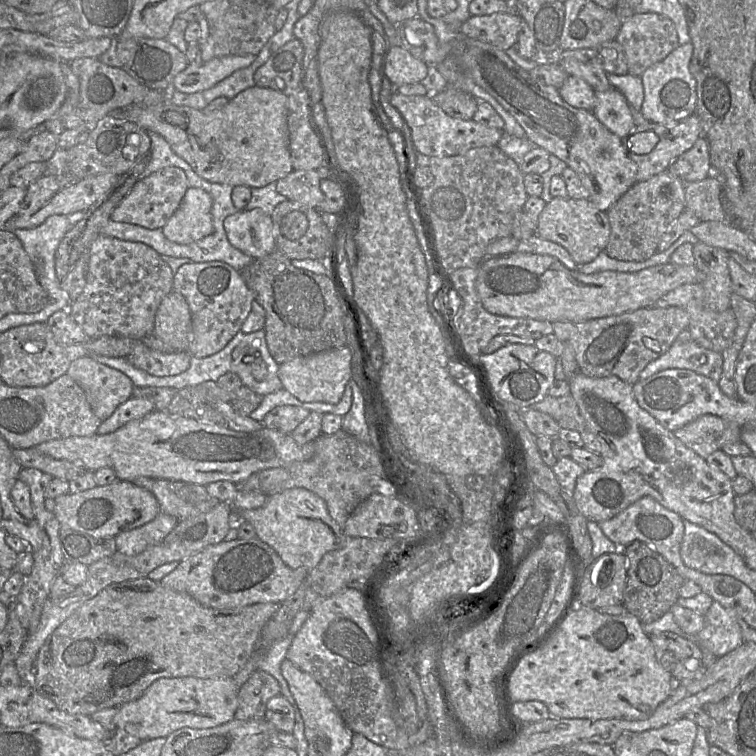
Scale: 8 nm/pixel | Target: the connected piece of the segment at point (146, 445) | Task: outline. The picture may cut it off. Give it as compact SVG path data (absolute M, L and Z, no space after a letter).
M155 409L111 433L55 439L35 448L55 459L80 463L87 470L112 468L119 480L133 482L139 477L150 477L203 486L220 480L240 484L256 472L306 461L314 454L314 442L298 444L290 434L274 429L234 431Z

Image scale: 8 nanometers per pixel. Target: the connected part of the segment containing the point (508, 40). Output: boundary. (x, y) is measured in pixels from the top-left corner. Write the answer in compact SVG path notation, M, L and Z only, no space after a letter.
M493 13L470 16L462 23L460 31L470 39L489 43L506 51L518 40L522 18L517 13Z

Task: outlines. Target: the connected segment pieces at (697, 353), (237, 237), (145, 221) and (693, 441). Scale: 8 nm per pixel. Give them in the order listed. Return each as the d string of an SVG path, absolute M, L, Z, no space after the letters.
M688 329L683 330L670 349L659 358L651 361L640 373L644 380L666 369L688 369L710 378L714 366L722 366L722 353L699 346Z
M260 208L240 210L228 216L224 228L230 244L254 259L277 249L272 217Z
M167 166L140 178L117 204L110 218L116 222L135 224L148 229L162 228L179 208L187 190L185 172L175 166Z
M705 414L673 433L686 447L706 460L724 445L740 442L741 431L734 421Z

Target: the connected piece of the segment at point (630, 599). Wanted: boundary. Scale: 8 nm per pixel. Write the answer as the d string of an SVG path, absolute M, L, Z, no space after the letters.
M644 542L630 543L624 548L624 554L627 559L627 579L622 605L627 613L635 616L642 624L654 622L675 605L685 580L673 565Z

